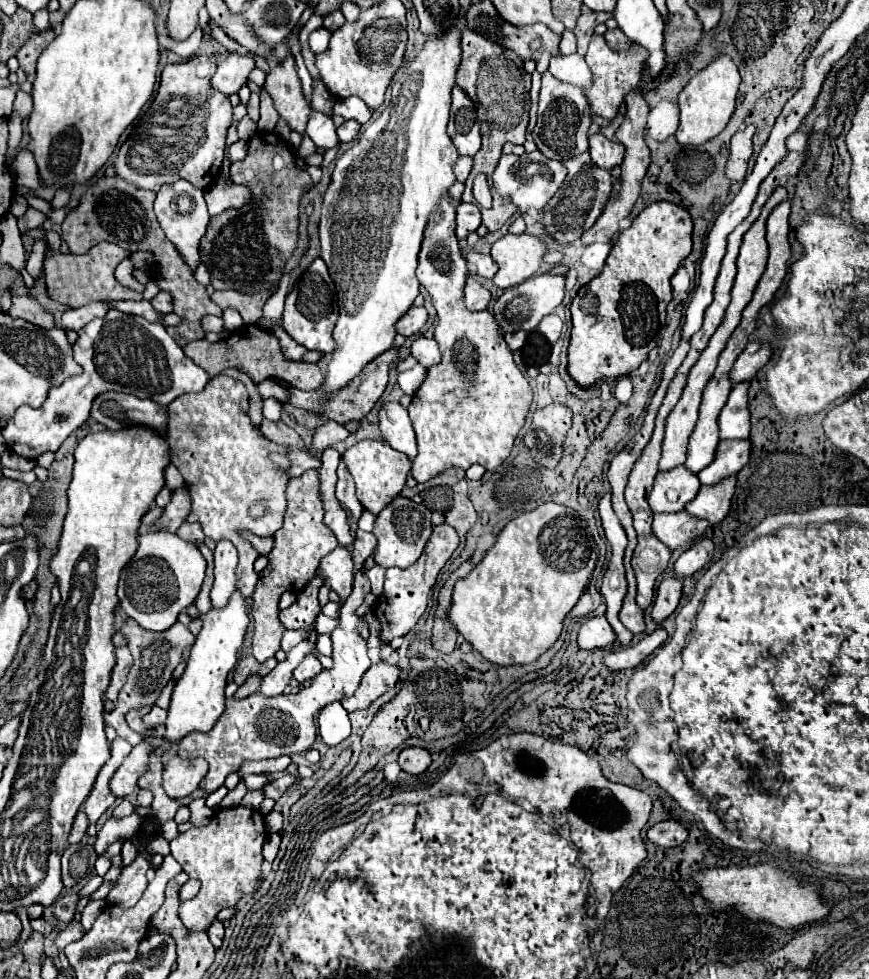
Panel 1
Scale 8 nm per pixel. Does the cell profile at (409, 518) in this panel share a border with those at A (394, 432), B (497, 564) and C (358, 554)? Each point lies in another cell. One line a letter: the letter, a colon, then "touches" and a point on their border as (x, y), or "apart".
A: apart
B: apart
C: touches (376, 541)

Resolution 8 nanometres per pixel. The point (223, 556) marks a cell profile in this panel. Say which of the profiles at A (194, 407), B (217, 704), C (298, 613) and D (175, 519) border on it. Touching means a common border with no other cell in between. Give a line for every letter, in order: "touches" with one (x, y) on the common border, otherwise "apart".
A: touches (230, 543)
B: touches (227, 603)
C: apart
D: apart

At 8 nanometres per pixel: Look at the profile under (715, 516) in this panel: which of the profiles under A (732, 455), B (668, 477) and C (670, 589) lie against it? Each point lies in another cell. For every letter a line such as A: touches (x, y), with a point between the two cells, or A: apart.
A: touches (720, 480)
B: touches (693, 497)
C: apart

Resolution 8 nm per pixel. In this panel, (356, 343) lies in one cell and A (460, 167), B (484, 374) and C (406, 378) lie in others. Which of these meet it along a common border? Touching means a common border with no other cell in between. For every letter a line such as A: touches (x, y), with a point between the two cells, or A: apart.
A: touches (452, 168)
B: touches (422, 238)
C: apart

